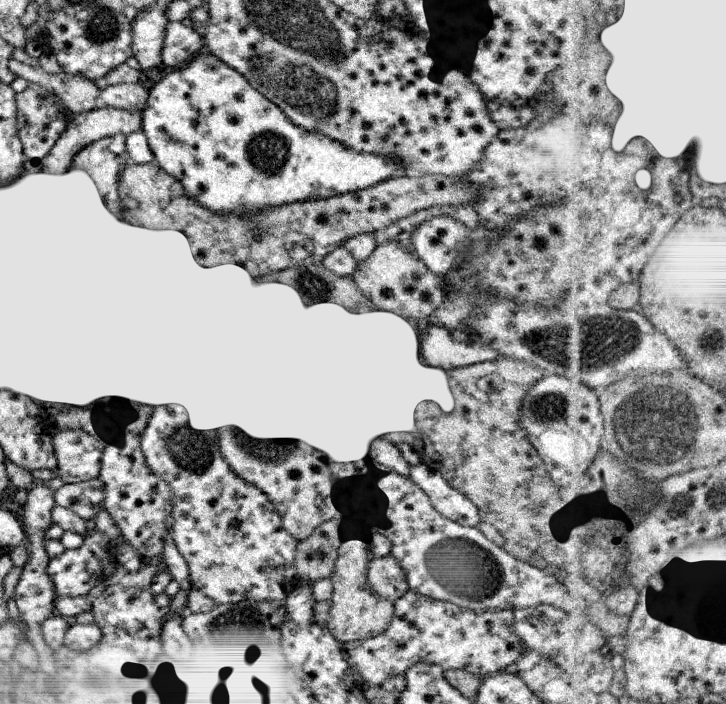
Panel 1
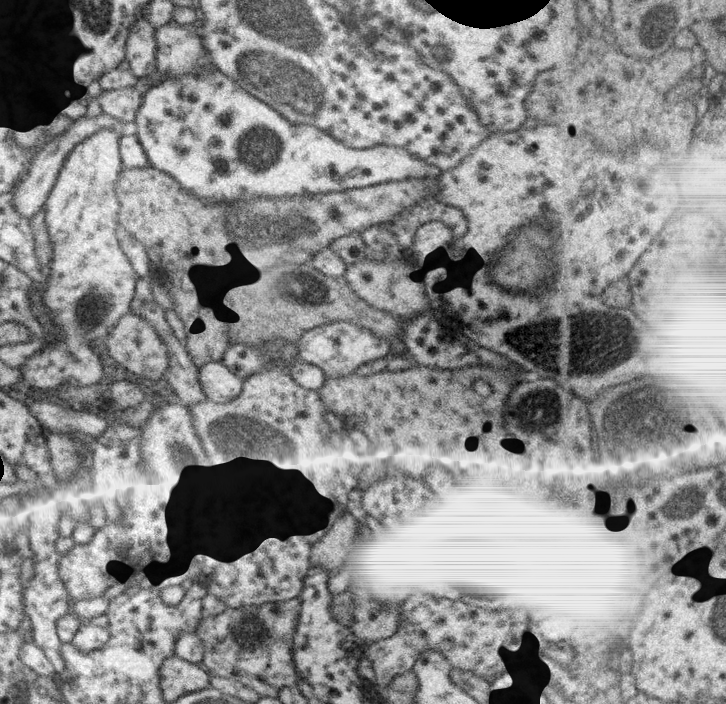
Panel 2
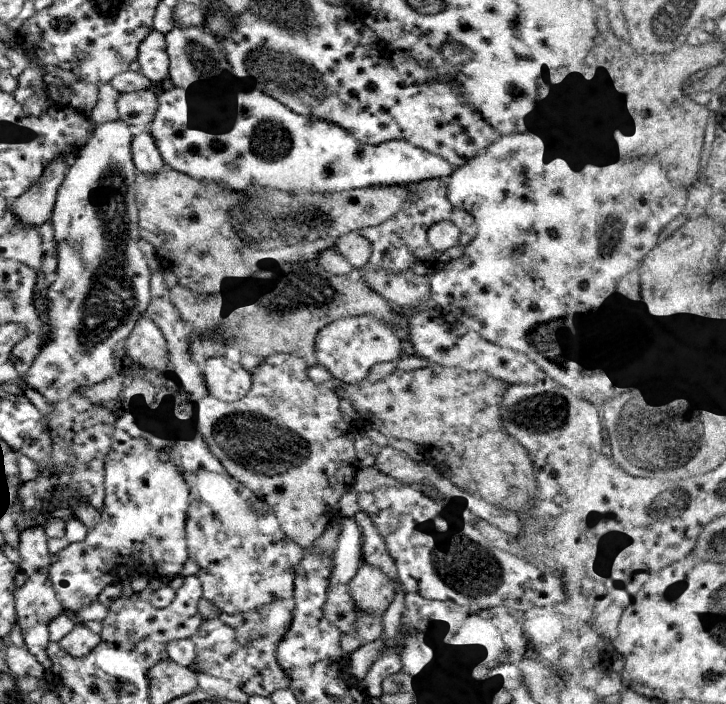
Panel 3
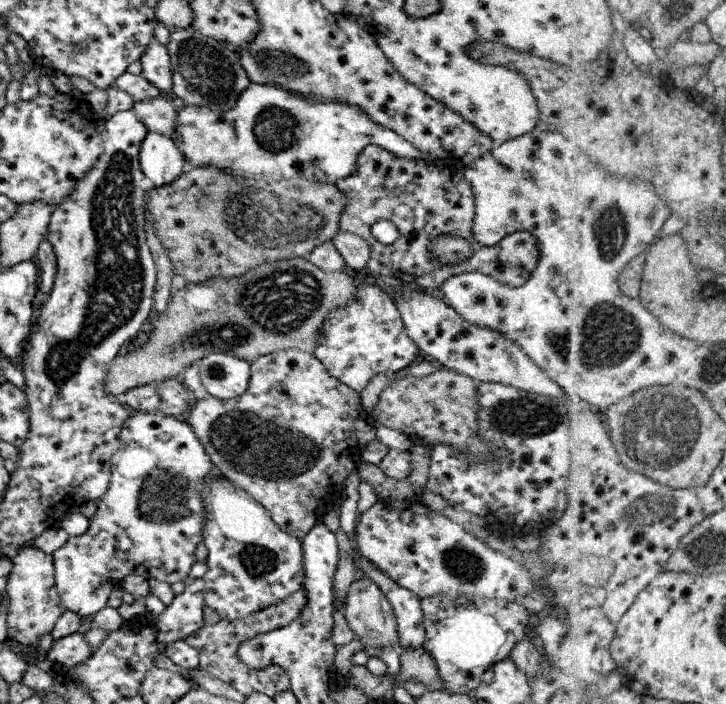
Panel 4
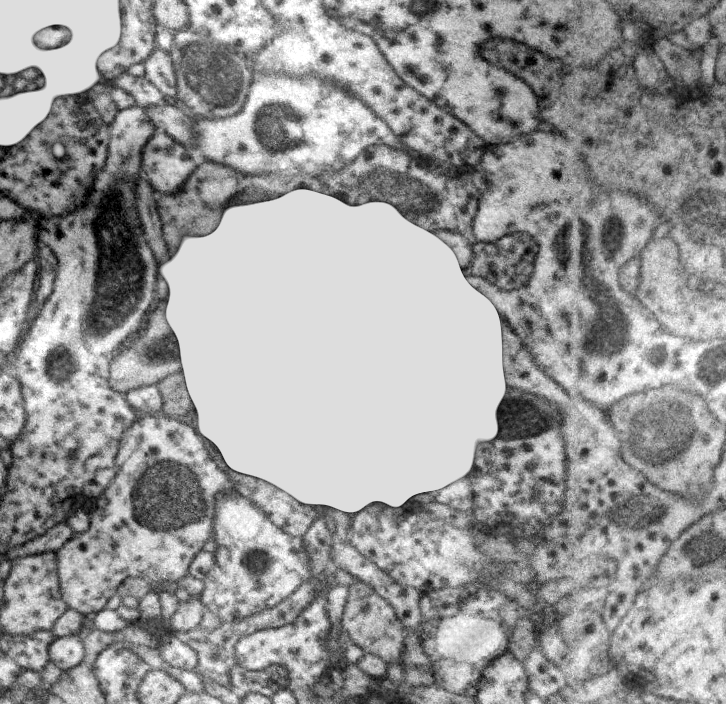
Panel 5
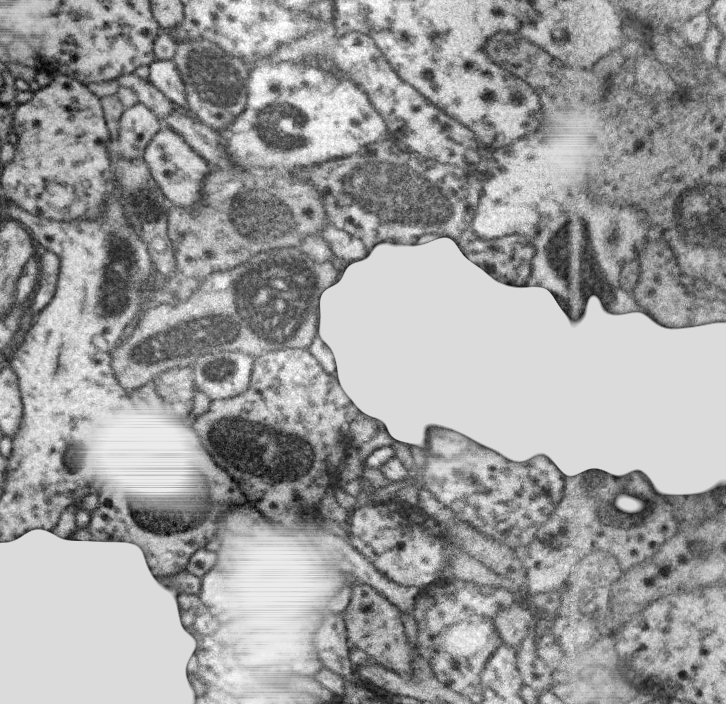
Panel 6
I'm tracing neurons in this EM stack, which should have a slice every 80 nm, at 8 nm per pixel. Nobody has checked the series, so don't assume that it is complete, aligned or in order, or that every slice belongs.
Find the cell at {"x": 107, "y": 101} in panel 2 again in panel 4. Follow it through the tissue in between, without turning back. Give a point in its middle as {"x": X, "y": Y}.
{"x": 157, "y": 114}

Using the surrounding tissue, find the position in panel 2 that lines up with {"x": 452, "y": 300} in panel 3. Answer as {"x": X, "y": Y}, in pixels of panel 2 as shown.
{"x": 442, "y": 301}

